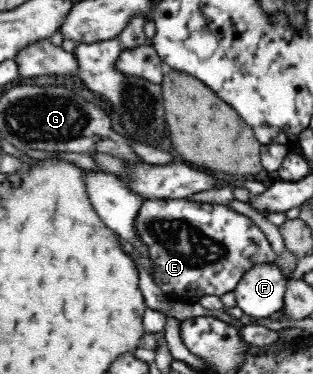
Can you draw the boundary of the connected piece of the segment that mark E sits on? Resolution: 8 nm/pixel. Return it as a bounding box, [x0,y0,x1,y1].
[135,199,275,303]

